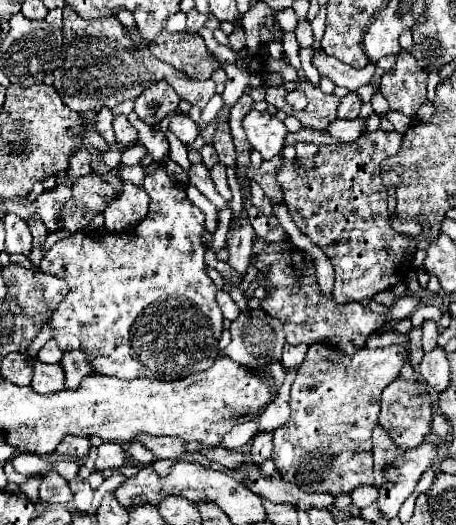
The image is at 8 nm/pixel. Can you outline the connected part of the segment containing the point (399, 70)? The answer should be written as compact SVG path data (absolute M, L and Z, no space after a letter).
M400 50L394 70L382 76L380 92L388 100L390 110L416 118L418 108L426 102L426 80L428 74L418 66L416 58Z

